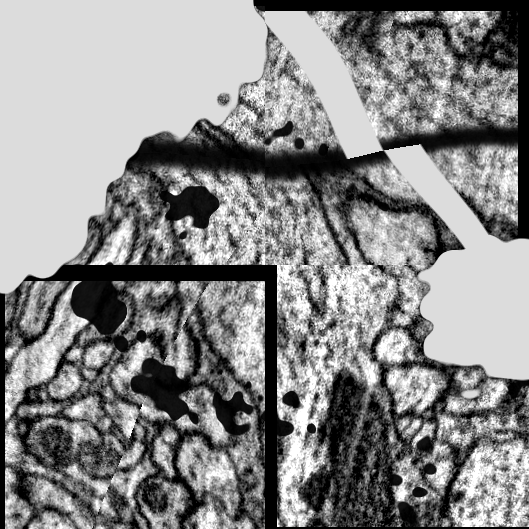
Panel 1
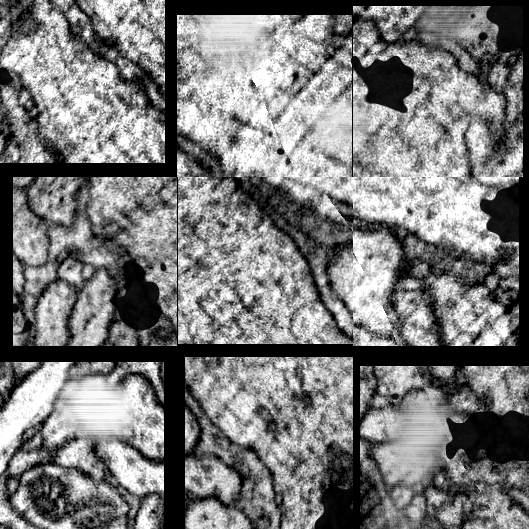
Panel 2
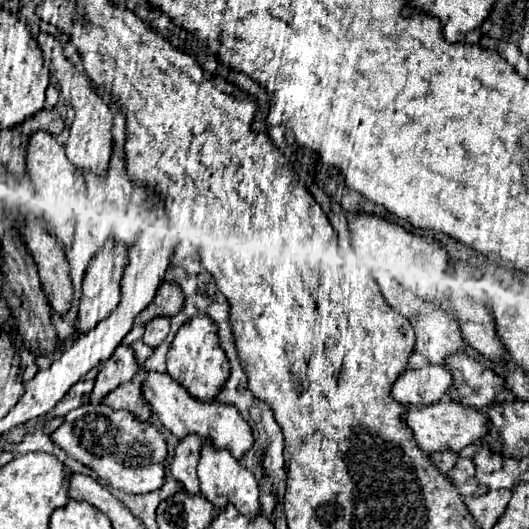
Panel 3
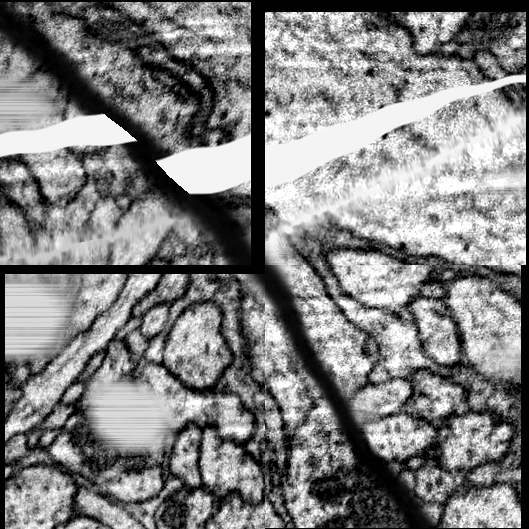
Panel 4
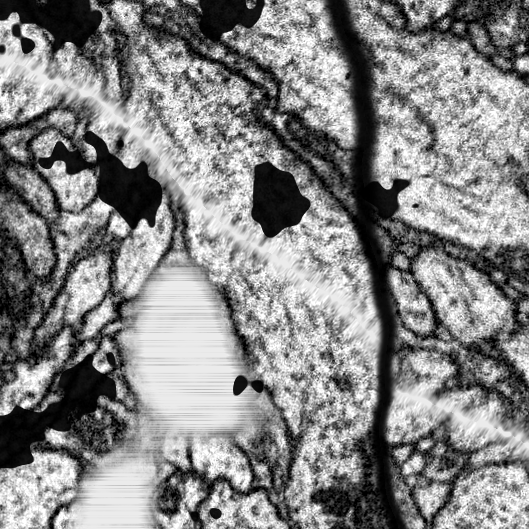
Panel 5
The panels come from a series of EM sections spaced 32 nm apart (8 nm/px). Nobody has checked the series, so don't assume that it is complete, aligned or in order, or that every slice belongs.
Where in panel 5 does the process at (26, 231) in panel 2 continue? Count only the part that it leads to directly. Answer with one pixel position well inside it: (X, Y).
(74, 182)

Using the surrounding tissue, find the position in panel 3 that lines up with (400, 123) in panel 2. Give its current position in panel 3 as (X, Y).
(453, 123)

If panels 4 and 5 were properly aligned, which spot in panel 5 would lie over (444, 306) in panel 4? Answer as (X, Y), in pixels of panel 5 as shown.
(419, 283)

